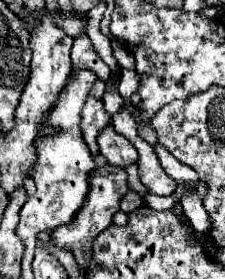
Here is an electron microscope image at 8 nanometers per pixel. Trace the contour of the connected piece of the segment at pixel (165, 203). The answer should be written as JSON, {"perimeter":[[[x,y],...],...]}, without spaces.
{"perimeter":[[[180,184],[180,186],[178,186],[178,190],[176,190],[174,194],[170,194],[170,196],[156,196],[156,194],[148,194],[148,196],[144,198],[144,202],[146,202],[146,206],[150,206],[152,210],[170,210],[170,208],[174,206],[174,202],[182,198],[182,194],[184,194],[184,192],[186,192],[186,186],[184,186],[184,184]]]}

